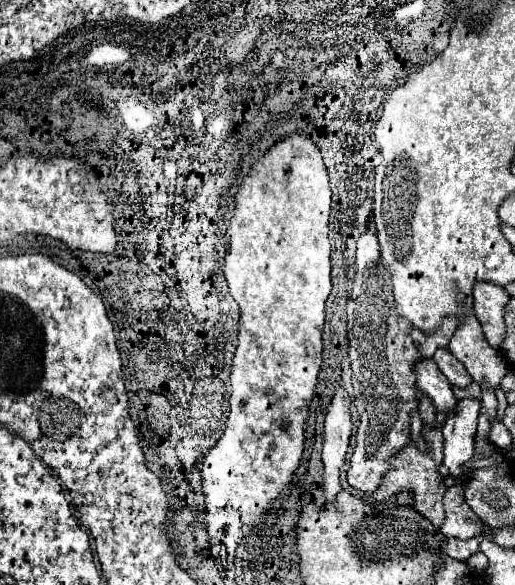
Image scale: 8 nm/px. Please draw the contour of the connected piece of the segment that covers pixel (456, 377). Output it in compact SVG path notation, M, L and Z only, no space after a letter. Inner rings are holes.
M442 348L442 350L436 350L436 356L434 356L434 362L438 364L440 372L448 378L448 382L452 386L468 386L472 382L472 378L468 376L464 364L460 360L454 358L454 354L448 350L448 348Z

